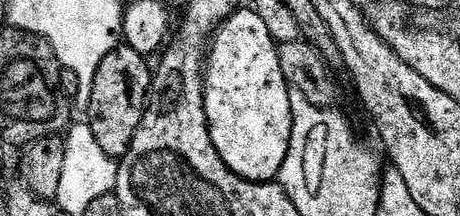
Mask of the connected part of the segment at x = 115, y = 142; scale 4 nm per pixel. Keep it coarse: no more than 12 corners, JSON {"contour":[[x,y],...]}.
{"contour":[[116,46],[89,89],[87,125],[124,158],[149,108],[146,55]]}

